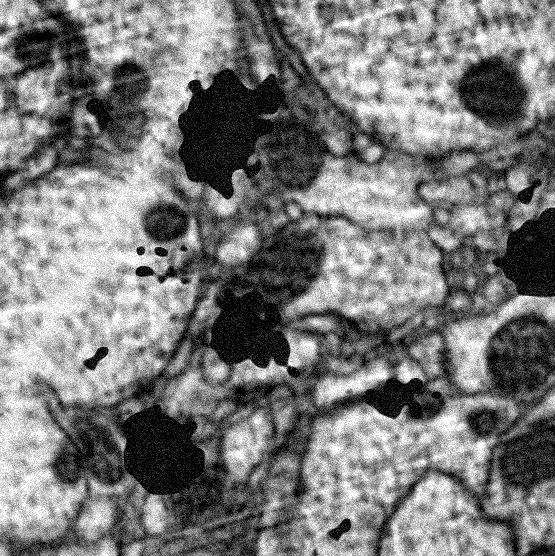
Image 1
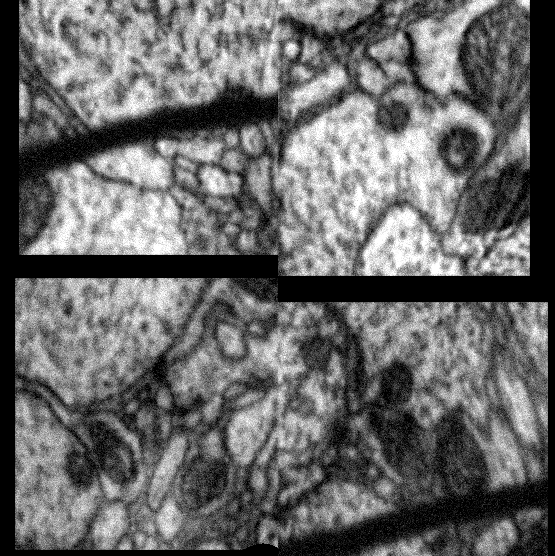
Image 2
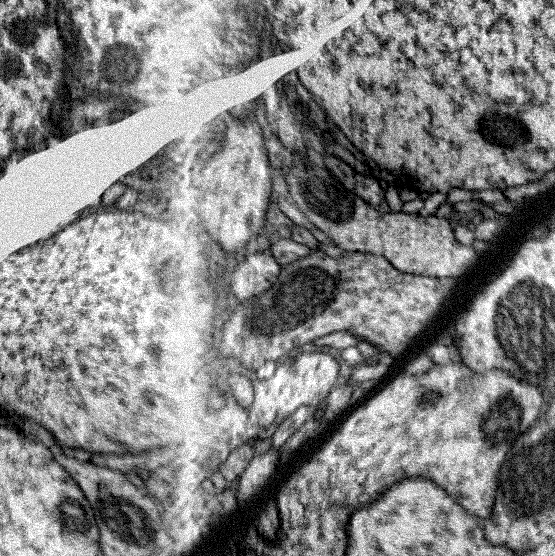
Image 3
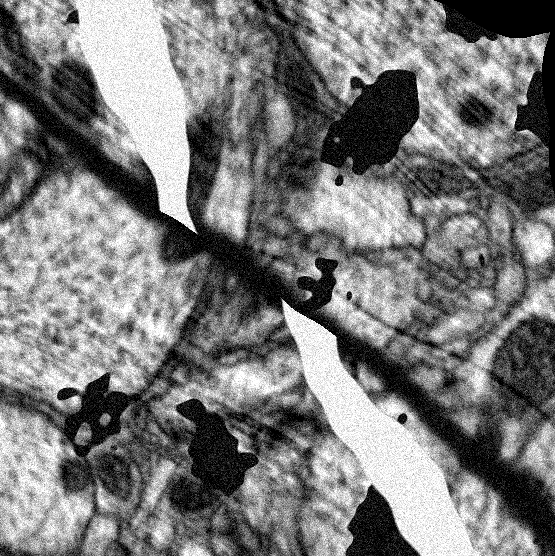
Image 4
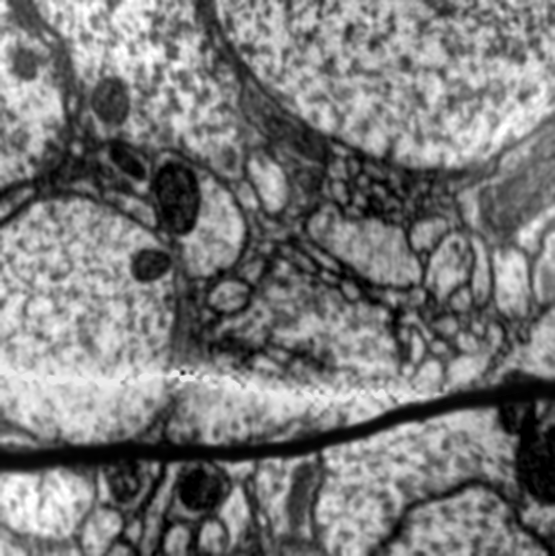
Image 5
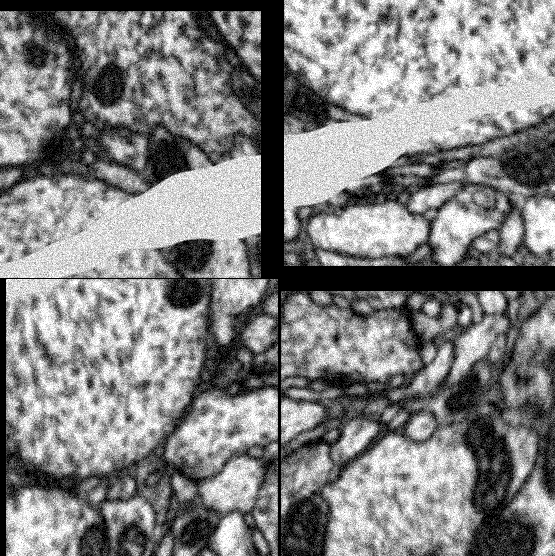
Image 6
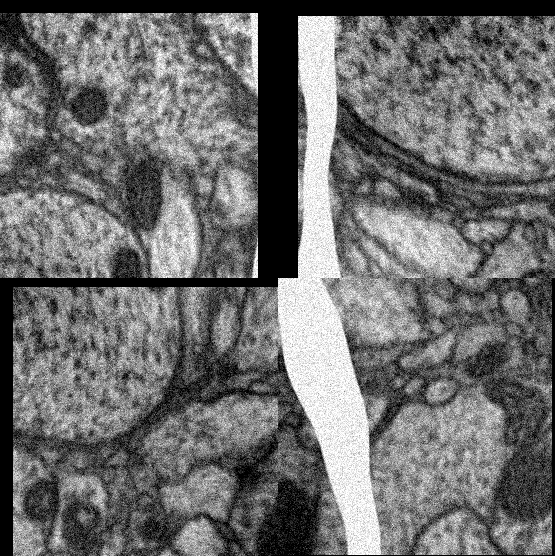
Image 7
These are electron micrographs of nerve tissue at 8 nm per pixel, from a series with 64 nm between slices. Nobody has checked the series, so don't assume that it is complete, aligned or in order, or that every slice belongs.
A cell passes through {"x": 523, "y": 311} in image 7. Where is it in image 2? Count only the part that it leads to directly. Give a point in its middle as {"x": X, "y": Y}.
{"x": 247, "y": 241}

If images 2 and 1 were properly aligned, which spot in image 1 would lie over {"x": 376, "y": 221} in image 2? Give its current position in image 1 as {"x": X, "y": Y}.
{"x": 405, "y": 494}

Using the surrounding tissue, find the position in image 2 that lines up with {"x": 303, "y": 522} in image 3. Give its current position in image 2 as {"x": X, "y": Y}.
{"x": 314, "y": 260}

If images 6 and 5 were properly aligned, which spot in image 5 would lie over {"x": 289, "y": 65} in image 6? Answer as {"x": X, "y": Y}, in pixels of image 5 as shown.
{"x": 273, "y": 97}

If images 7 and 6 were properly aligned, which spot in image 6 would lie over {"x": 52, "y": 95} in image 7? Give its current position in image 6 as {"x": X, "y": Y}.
{"x": 75, "y": 76}

